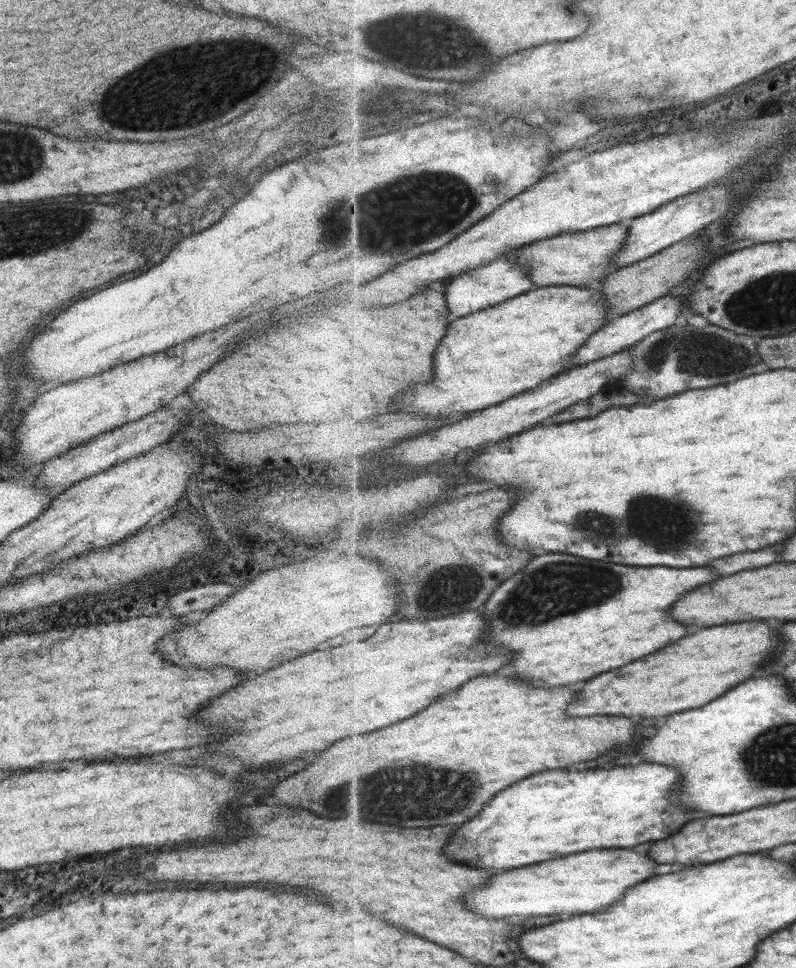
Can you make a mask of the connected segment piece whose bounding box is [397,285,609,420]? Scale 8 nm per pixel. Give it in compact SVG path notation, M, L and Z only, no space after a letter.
M597 286L538 287L521 296L501 304L474 312L469 317L453 319L445 338L435 352L437 356L437 380L427 386L411 388L405 398L397 400L397 406L407 412L429 417L448 419L464 417L466 414L491 408L517 394L538 388L541 382L565 373L571 360L577 356L581 346L595 335L597 330L609 323L609 305L605 293Z

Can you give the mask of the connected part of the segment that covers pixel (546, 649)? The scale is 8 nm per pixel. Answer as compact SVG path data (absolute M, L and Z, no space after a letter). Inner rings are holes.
M571 554L537 556L529 562L529 568L523 568L517 576L509 578L501 588L497 588L497 594L491 596L485 610L491 624L491 638L485 638L485 641L505 644L511 649L513 660L503 673L508 671L539 688L575 684L641 660L685 638L689 628L673 620L669 614L673 602L703 584L715 582L717 578L719 574L713 568L633 568Z

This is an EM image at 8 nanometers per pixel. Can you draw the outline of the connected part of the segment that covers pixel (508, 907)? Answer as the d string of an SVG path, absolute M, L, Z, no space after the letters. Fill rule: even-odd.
M621 848L593 850L561 860L519 868L491 878L483 888L465 896L467 909L501 920L507 916L553 916L553 914L595 914L619 902L631 886L657 876L657 862L647 854L637 854Z

